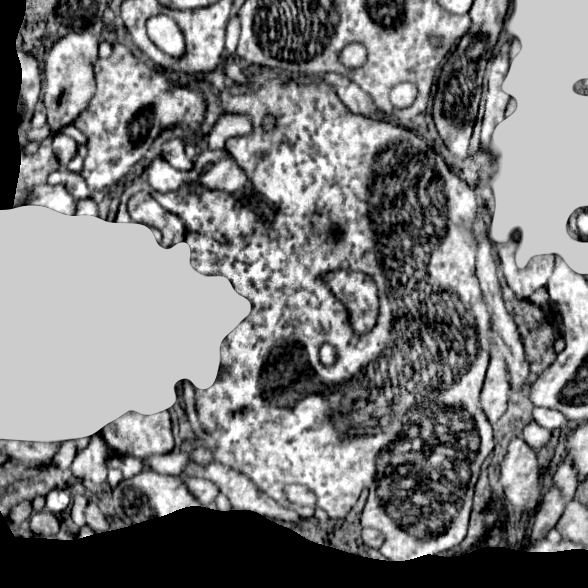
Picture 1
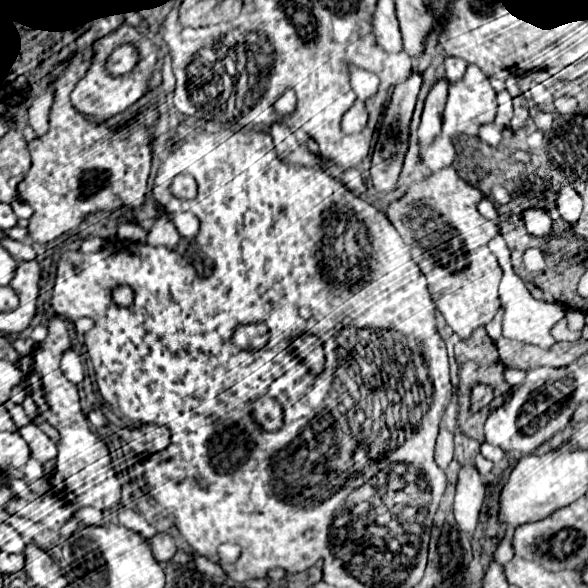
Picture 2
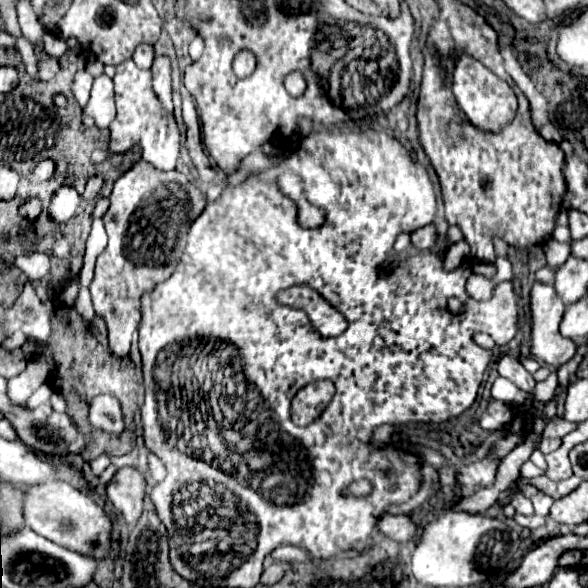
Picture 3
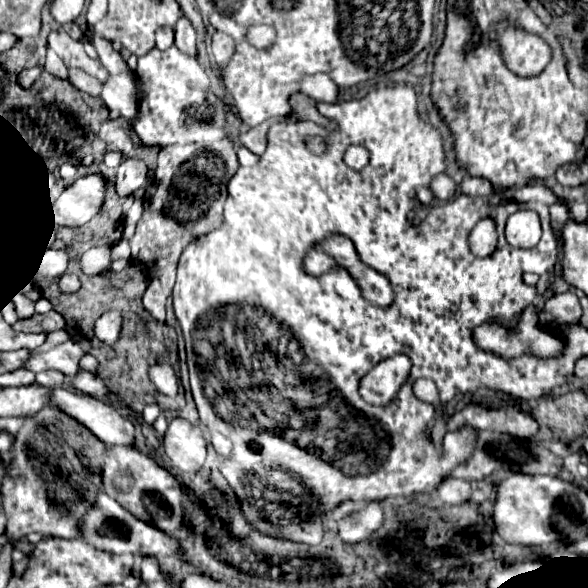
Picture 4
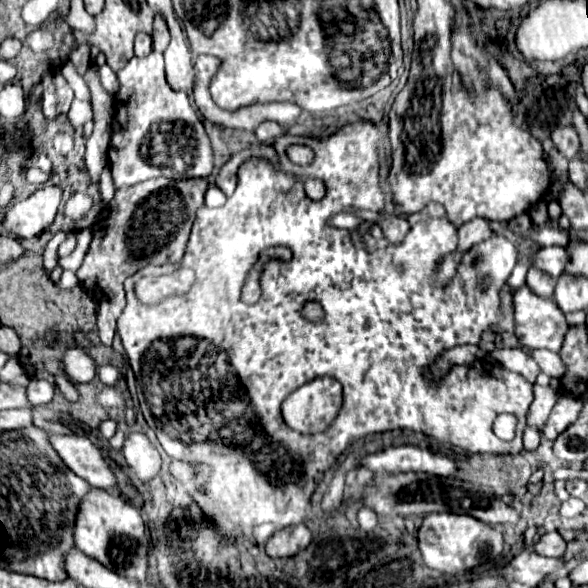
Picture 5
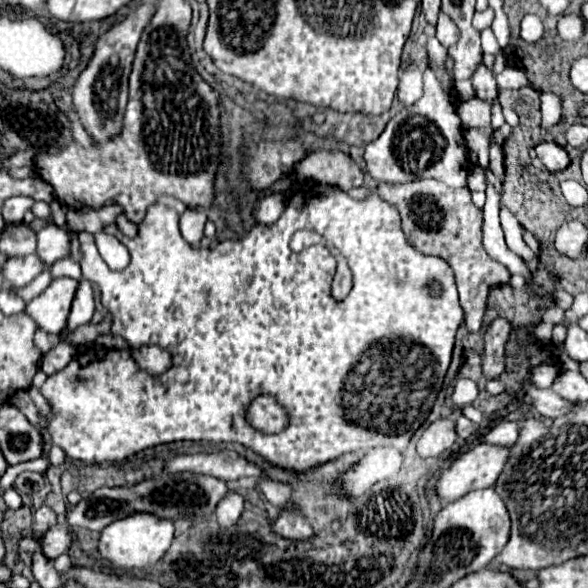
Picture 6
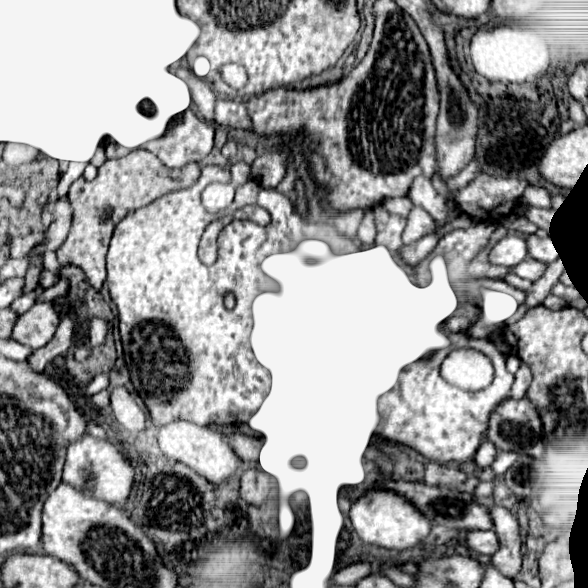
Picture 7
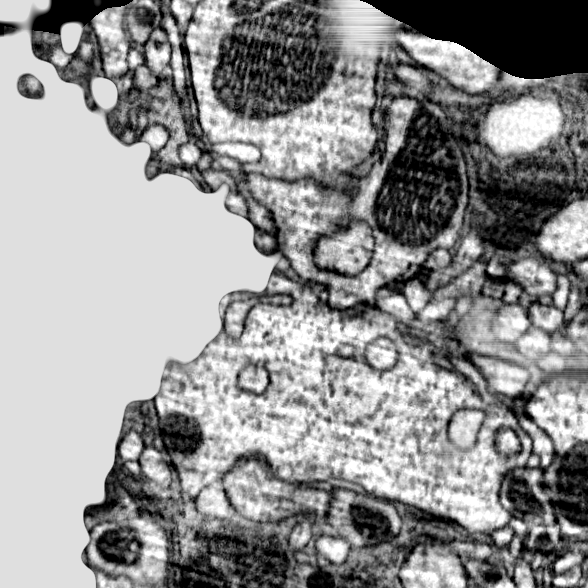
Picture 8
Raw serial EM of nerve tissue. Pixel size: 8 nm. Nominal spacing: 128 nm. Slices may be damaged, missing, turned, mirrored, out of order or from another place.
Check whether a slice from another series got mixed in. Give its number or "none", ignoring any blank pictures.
none

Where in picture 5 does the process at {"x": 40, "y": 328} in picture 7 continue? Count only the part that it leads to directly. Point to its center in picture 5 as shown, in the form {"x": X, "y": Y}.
{"x": 40, "y": 392}

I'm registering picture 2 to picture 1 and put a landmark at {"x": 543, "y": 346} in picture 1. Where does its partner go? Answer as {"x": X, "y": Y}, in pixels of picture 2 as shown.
{"x": 490, "y": 385}

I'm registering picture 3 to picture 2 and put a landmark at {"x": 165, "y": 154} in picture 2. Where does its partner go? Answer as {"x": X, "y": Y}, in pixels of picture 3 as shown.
{"x": 429, "y": 161}

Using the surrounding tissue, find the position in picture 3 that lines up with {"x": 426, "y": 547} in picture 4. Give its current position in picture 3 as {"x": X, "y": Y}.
{"x": 345, "y": 579}

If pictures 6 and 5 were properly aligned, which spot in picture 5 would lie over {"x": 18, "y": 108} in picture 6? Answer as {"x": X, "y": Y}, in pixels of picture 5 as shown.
{"x": 548, "y": 99}

